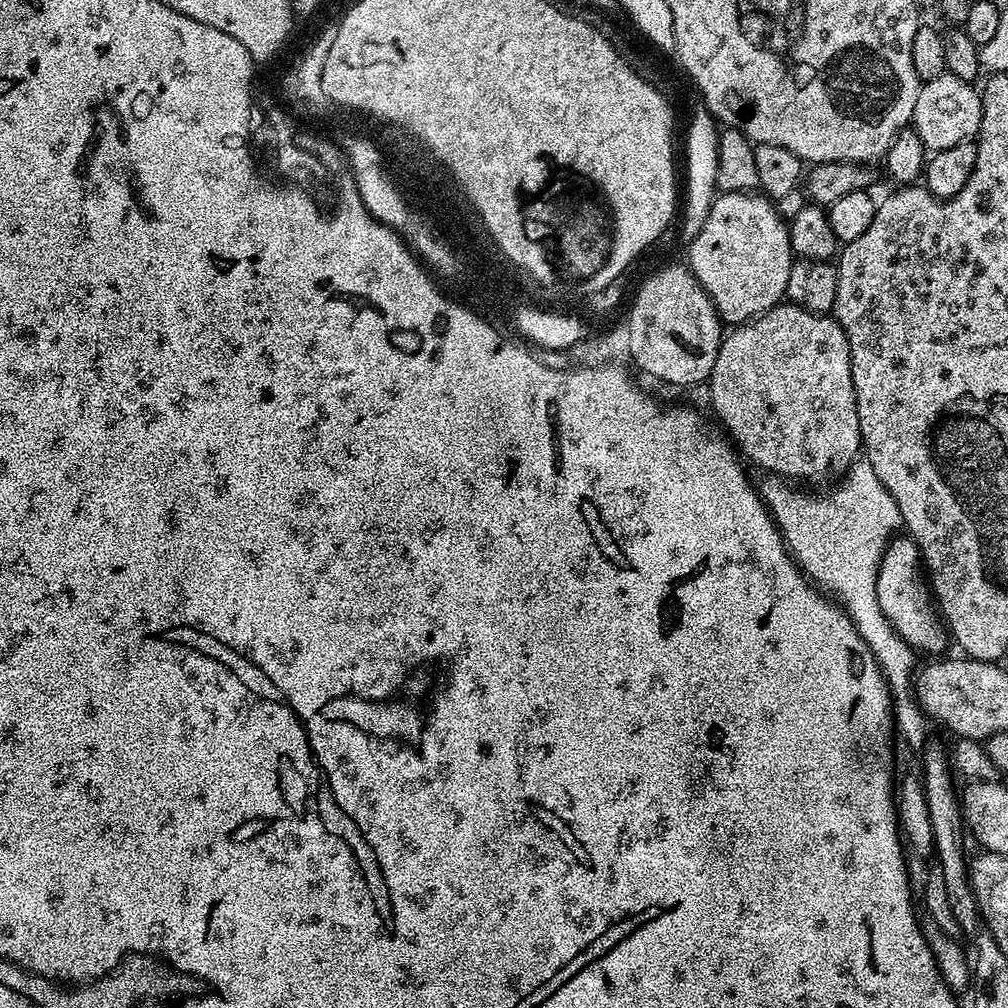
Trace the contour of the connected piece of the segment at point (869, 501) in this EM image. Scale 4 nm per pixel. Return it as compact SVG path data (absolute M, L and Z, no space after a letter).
M857 458L848 465L843 473L840 485L833 492L825 496L811 496L808 492L795 492L795 487L790 486L789 481L771 474L763 477L765 480L758 484L760 499L768 505L772 519L776 521L776 528L784 539L784 545L788 552L800 567L801 572L808 577L813 585L820 591L835 600L844 613L854 622L862 642L874 654L876 665L879 666L884 680L888 683L888 695L892 698L892 726L894 729L894 758L900 764L905 773L916 774L921 771L924 759L924 750L929 747L928 740L929 721L920 709L914 695L914 673L917 671L917 653L909 648L906 641L892 629L892 623L882 614L878 606L878 566L882 562L882 554L886 550L889 540L893 539L901 531L902 521L898 502L878 482L878 474L874 474L874 466L866 458Z

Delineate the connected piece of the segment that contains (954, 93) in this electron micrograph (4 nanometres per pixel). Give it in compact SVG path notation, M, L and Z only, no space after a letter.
M947 72L921 85L911 123L922 138L927 151L941 152L964 141L973 141L979 135L982 120L982 94L977 87L976 89L974 87L976 86L971 81Z

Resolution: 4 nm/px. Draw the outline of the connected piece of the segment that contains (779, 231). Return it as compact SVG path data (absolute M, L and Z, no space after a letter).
M720 192L709 207L709 213L697 236L687 245L687 267L696 275L697 282L714 302L716 312L725 325L747 324L755 316L770 310L785 299L786 281L794 253L788 237L788 224L781 219L776 205L756 192Z

